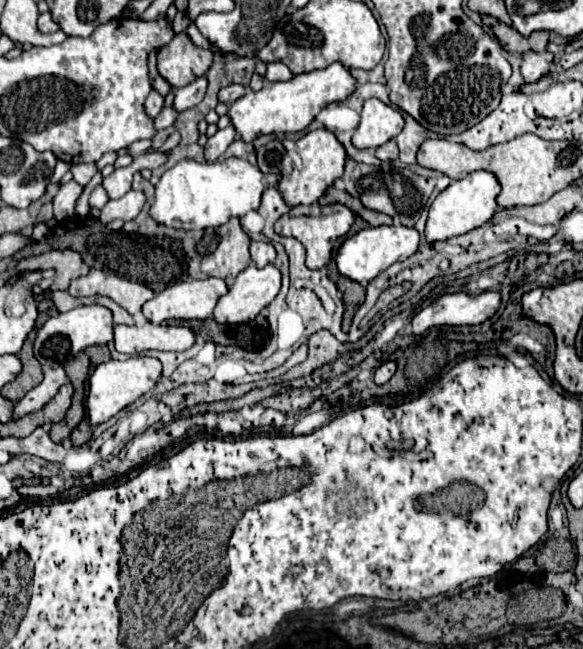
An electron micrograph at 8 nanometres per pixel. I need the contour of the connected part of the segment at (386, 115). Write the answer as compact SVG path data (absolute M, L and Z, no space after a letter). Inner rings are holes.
M369 99L361 111L361 123L353 135L353 145L359 149L375 149L397 137L405 125L401 111L385 105L379 99Z

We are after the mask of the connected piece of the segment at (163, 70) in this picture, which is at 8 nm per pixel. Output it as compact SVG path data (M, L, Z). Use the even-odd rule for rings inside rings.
M175 33L175 37L159 49L157 67L159 73L173 87L185 87L193 79L205 75L213 63L213 53L197 47L187 33Z

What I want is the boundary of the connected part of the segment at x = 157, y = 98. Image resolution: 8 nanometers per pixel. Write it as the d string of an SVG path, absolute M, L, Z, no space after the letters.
M153 89L149 93L149 97L147 97L147 103L145 103L145 107L149 111L149 117L157 117L161 113L161 109L163 109L163 103L165 103L165 97Z

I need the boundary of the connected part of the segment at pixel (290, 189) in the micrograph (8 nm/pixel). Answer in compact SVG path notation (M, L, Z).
M315 129L305 133L297 141L279 141L279 139L269 141L267 145L259 147L257 159L259 159L259 169L263 173L275 173L275 169L281 173L279 193L283 195L287 205L295 207L295 205L315 203L327 191L327 187L331 187L333 181L343 175L347 153L331 131Z

